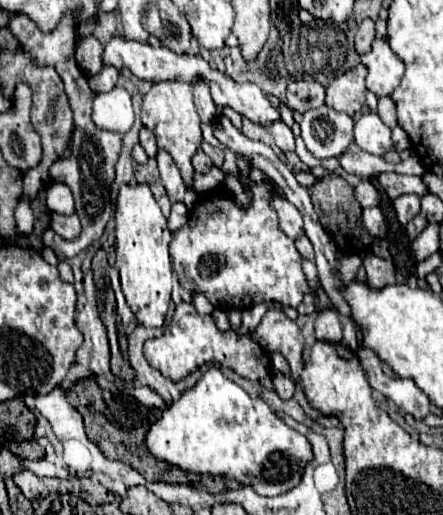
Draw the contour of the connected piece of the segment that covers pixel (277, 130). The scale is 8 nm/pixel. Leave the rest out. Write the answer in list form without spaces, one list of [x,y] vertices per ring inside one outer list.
[[[283,121],[273,123],[273,125],[269,127],[269,133],[273,135],[275,145],[277,145],[283,153],[291,153],[291,151],[295,151],[295,137],[293,137],[291,129],[289,129]]]

